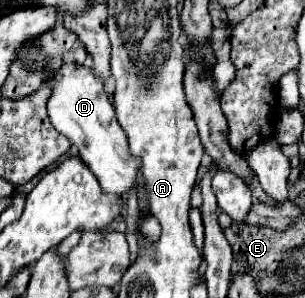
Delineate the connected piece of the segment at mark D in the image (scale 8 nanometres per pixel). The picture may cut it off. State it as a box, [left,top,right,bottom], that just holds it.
[46,61,140,197]

